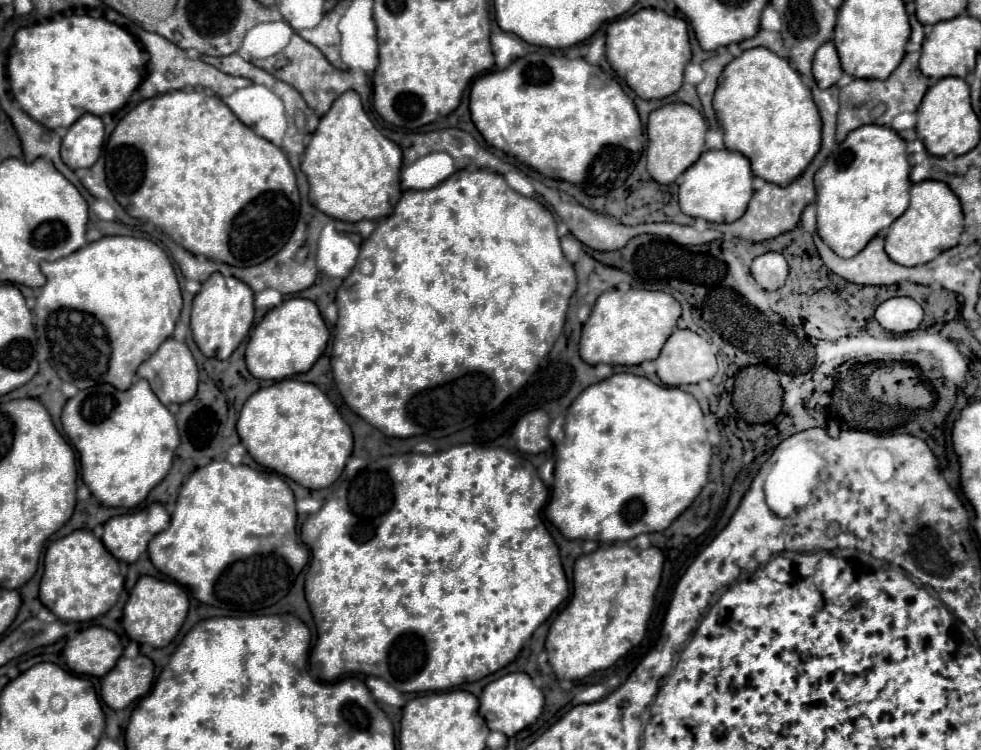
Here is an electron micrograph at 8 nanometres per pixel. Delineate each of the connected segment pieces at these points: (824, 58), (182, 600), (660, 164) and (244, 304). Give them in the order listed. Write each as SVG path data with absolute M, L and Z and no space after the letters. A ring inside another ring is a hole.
M833 42L823 44L819 48L819 52L815 54L813 76L815 76L815 82L819 84L819 88L823 88L823 90L829 86L835 86L839 82L839 78L843 76L843 68L839 64L839 56L837 56Z
M141 576L129 594L129 600L123 606L121 624L125 628L125 634L137 644L163 648L177 636L187 616L187 610L189 610L189 600L179 584L169 580L159 580L153 576Z
M673 102L653 110L647 120L647 172L651 178L659 184L675 182L705 150L705 132L707 124L701 112L689 104Z
M215 272L207 278L201 292L193 298L193 312L191 312L193 338L205 356L225 360L233 354L233 350L249 334L253 316L255 316L253 290L245 282L241 282L233 276L227 278L219 272Z

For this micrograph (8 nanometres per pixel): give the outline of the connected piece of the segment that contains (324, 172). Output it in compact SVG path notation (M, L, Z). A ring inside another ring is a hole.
M357 92L341 94L331 110L321 116L317 130L305 150L301 170L309 180L311 204L335 220L359 222L385 218L399 202L401 148L387 140L369 120Z

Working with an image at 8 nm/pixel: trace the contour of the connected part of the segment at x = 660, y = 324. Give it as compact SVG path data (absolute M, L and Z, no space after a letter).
M609 290L603 292L589 320L583 324L583 334L579 342L581 358L595 364L621 364L635 366L645 360L655 360L671 336L677 320L681 316L681 304L667 292L651 292L651 290Z

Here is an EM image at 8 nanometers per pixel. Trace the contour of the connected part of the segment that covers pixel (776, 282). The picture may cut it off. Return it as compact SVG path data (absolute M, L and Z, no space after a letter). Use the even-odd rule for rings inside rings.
M777 252L761 254L751 264L753 278L765 290L777 290L777 288L781 288L783 282L785 282L785 278L787 278L787 272L789 272L787 260L781 254L777 254Z

